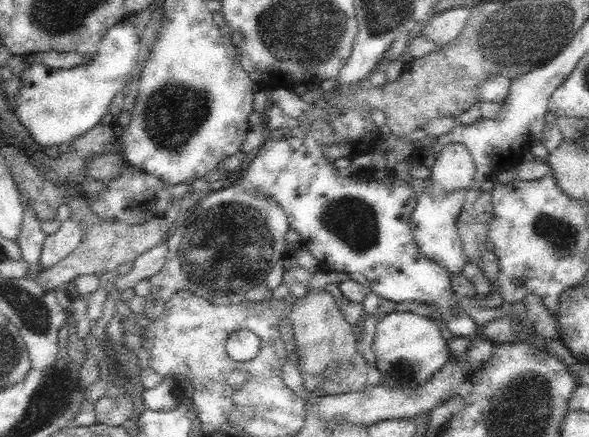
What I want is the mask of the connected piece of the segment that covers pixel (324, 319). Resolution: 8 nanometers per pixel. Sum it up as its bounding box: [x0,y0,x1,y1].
[288,289,369,396]

